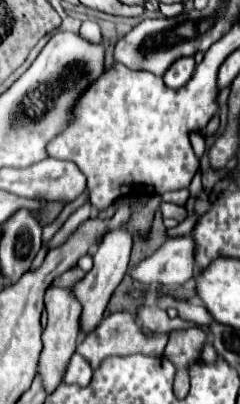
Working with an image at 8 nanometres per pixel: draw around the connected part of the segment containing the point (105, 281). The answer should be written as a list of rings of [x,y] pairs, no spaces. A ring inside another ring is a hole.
[[[116,229],[116,231],[106,233],[104,239],[100,241],[96,253],[94,253],[94,267],[92,267],[92,271],[88,271],[86,277],[72,287],[76,297],[82,303],[82,319],[80,319],[82,333],[90,333],[102,321],[104,309],[106,309],[114,289],[122,283],[122,279],[126,275],[126,269],[128,269],[128,263],[130,263],[132,245],[134,245],[134,239],[132,239],[132,233],[128,229]]]

